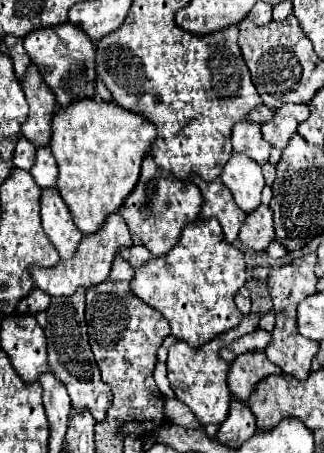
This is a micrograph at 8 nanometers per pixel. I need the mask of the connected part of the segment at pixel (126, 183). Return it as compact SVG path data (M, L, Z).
M103 99L73 101L53 115L49 147L59 167L57 191L81 233L95 233L105 217L121 207L139 179L141 159L155 135L157 131L147 117Z

